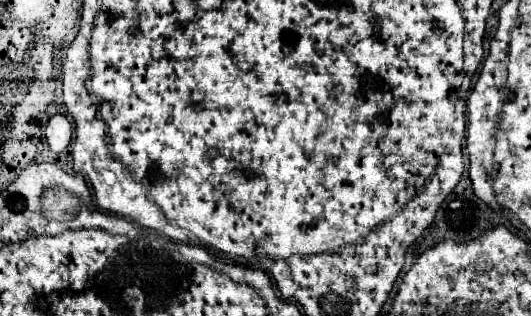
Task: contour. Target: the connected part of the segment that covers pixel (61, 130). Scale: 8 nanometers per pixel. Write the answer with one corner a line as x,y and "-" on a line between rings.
56,114
50,118
48,126
46,126
46,142
48,142
48,148
54,152
54,154
60,154
68,148
72,140
72,124
62,116
62,114

